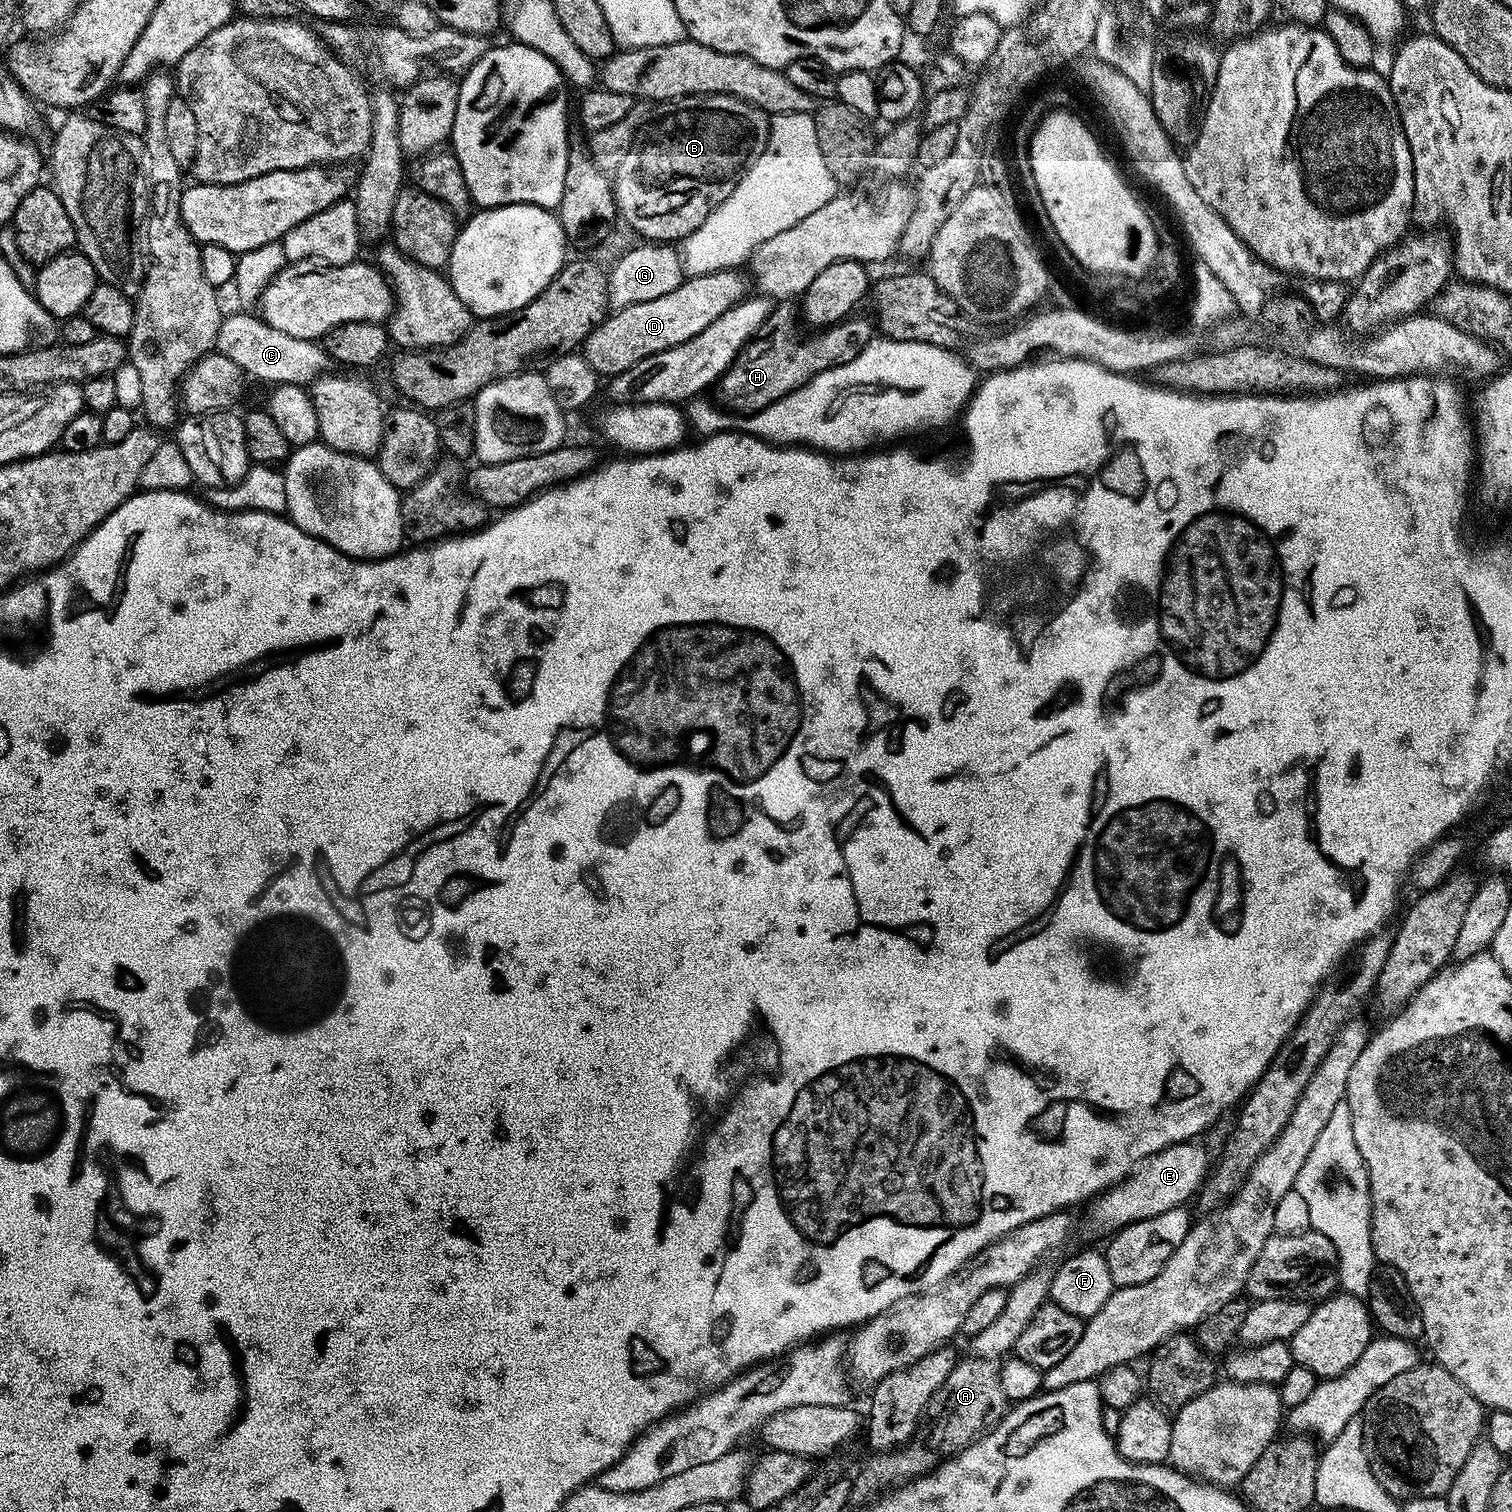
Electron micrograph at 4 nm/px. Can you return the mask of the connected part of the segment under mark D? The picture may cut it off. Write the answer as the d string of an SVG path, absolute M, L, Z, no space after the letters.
M708 272L705 276L700 275L689 275L677 288L670 290L670 294L662 294L662 298L650 298L650 302L638 302L625 308L617 308L611 314L605 315L604 319L597 323L596 329L584 339L582 345L582 354L588 359L592 369L604 378L618 376L650 355L690 341L712 322L722 317L722 314L745 299L744 291L747 290L748 284L744 281L742 273Z

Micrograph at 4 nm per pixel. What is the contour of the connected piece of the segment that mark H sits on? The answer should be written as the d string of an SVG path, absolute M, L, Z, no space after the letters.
M781 299L771 309L754 340L754 344L764 349L761 352L742 351L715 385L719 407L732 414L761 412L803 384L809 384L819 372L854 362L854 358L858 358L858 354L862 354L864 347L874 339L873 321L871 324L858 314L831 327L809 331L809 336L796 325L796 320L798 322L798 308L791 299Z

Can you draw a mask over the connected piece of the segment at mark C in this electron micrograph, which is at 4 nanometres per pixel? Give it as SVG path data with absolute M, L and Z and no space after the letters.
M239 310L233 316L225 315L220 322L215 351L230 358L241 368L245 377L265 380L268 386L277 384L311 385L312 381L329 371L330 357L315 340L303 340L276 330L259 315Z

